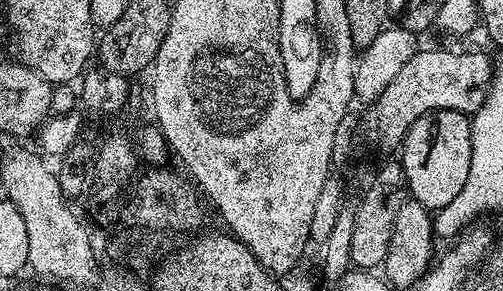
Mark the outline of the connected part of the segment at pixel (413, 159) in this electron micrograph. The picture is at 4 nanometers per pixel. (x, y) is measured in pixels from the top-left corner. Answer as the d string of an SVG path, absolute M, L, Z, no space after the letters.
M439 109L422 115L408 128L398 156L399 164L406 171L411 200L425 205L429 211L446 207L446 203L458 199L458 191L466 187L466 175L470 175L472 123L469 114Z

